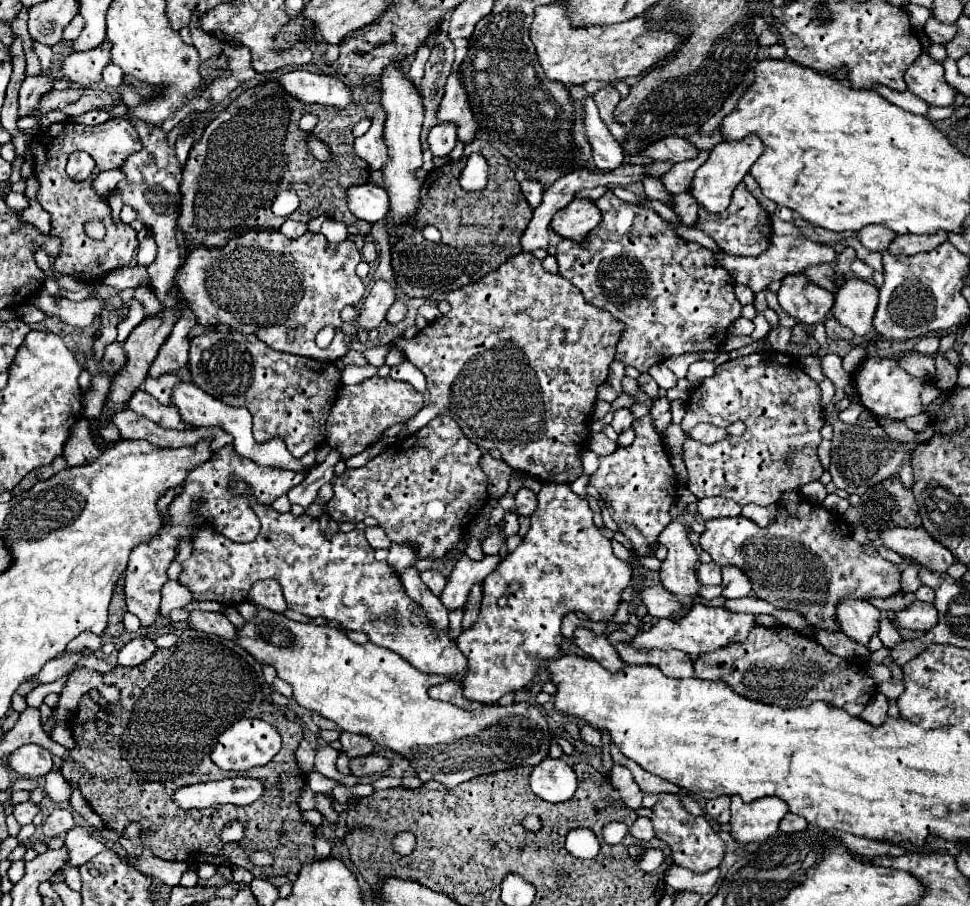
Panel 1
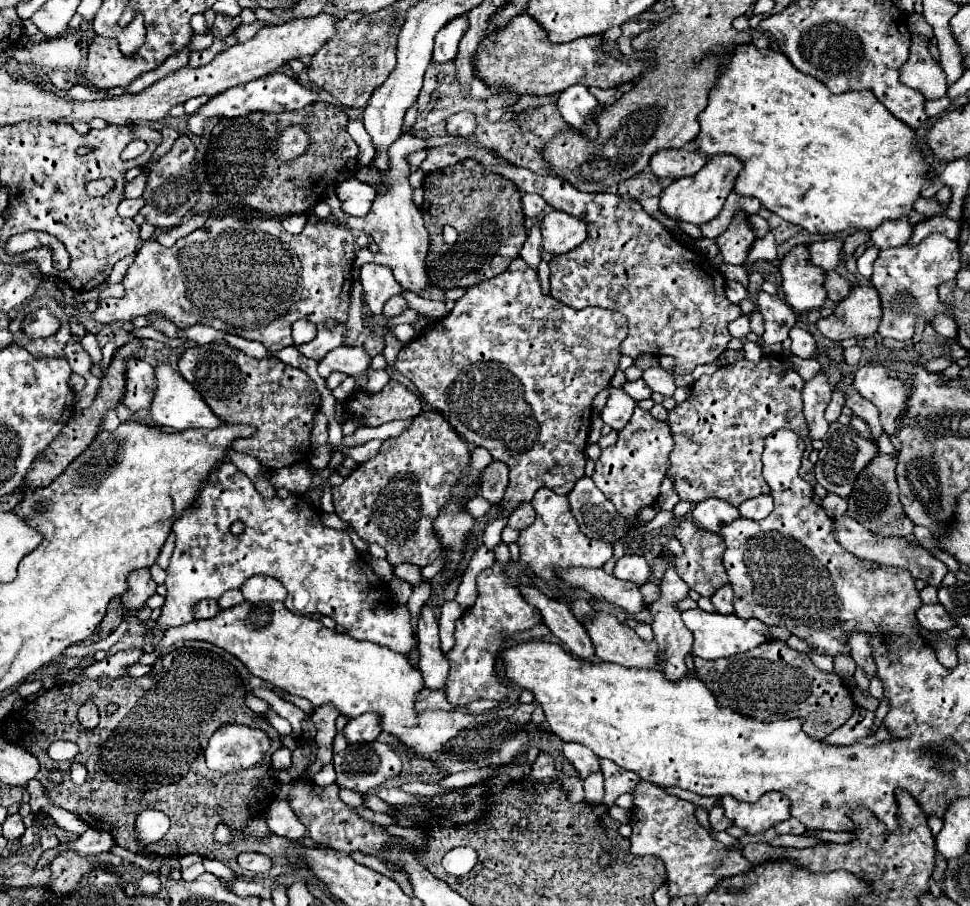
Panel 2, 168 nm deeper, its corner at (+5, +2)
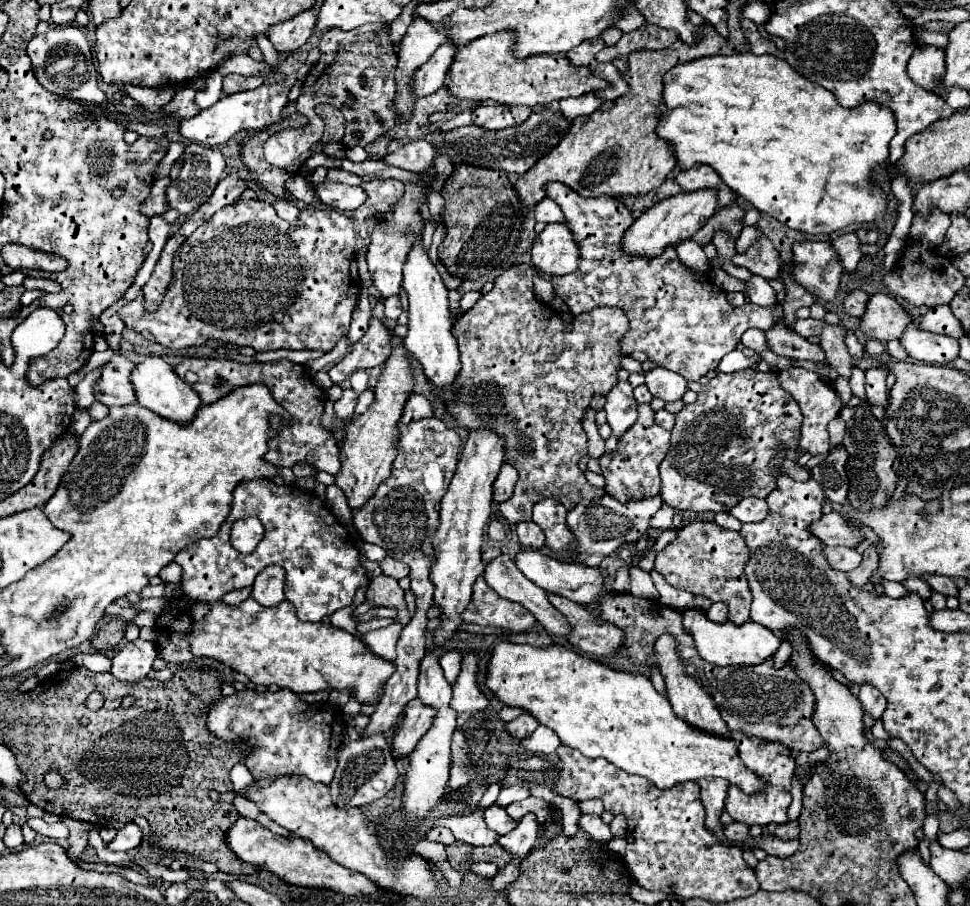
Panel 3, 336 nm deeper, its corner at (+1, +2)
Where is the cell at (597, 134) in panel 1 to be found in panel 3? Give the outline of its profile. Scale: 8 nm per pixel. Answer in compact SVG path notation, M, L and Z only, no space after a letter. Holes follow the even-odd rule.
M585 93L585 95L579 95L579 97L567 97L567 99L559 101L561 111L567 119L575 119L575 117L581 117L581 115L591 115L595 109L599 109L601 103L603 101L595 93Z

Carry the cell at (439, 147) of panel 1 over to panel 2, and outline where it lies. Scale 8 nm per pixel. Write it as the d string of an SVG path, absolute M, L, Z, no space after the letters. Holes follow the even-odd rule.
M461 111L461 113L455 113L447 119L447 131L451 135L469 137L469 135L473 135L475 127L477 127L477 119L475 119L473 111Z

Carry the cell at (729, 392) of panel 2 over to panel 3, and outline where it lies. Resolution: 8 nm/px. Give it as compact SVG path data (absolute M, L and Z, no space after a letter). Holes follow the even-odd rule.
M741 369L741 371L735 371L735 373L717 373L713 379L709 379L707 385L701 387L701 391L697 393L697 401L691 403L691 405L685 405L677 415L675 415L675 427L671 429L671 449L669 453L665 455L665 459L661 461L661 497L667 505L671 505L673 509L681 509L681 511L731 511L731 507L735 503L739 503L741 499L745 497L767 497L773 487L775 487L775 481L769 473L769 461L771 457L777 453L777 447L779 443L783 441L787 447L789 447L789 461L785 461L783 465L783 471L795 479L795 481L807 481L811 479L811 473L807 467L801 467L797 465L799 461L799 443L797 439L801 437L801 423L803 423L803 415L801 415L801 409L797 405L797 401L787 395L787 391L777 383L777 373L775 371L769 371L769 373L761 373L757 369Z

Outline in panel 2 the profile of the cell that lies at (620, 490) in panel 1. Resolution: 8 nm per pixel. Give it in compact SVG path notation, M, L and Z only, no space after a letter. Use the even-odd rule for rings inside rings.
M635 407L631 421L617 431L617 443L601 451L601 457L595 463L593 481L625 519L633 519L645 505L657 501L659 487L665 479L665 471L669 469L673 443L675 441L665 421L657 421L649 415L649 411Z

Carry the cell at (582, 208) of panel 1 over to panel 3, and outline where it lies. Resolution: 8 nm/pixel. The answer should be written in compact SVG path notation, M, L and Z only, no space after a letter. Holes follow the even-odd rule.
M549 223L533 241L531 265L547 275L565 275L577 269L579 247L567 223Z

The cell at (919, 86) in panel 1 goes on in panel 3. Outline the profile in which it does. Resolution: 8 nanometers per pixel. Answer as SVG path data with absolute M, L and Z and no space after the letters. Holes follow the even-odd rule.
M917 47L907 63L907 73L913 79L913 83L939 93L941 75L945 75L945 51L937 47Z

